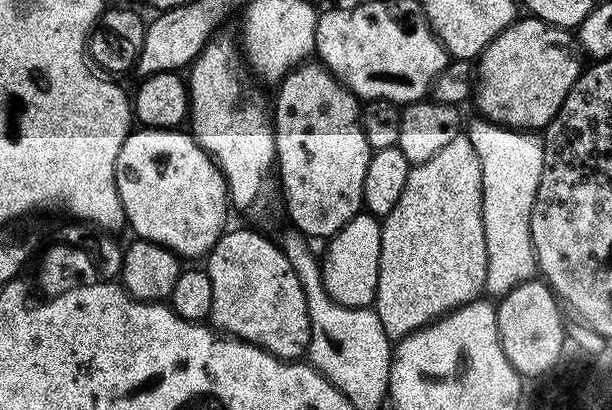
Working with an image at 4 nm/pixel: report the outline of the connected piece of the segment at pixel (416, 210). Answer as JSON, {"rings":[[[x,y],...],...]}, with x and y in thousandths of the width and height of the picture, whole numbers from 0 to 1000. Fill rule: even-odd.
{"rings":[[[750,327],[724,366],[676,398],[645,512],[623,537],[623,617],[613,756],[637,824],[657,824],[729,771],[792,712],[796,590],[789,580],[789,415],[765,329]]]}

